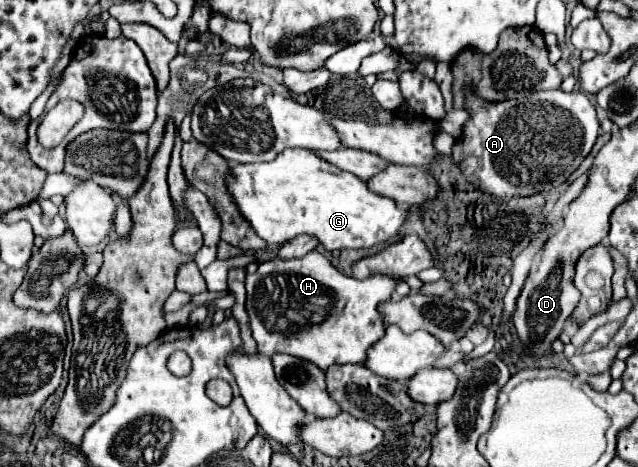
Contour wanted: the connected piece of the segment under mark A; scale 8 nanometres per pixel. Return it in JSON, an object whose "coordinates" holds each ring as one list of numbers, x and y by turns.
{"coordinates":[[470,91,466,93,466,109,472,113,472,117,464,125,460,141,456,141,454,145,452,159,462,165,462,173,472,179,476,187,490,193,500,203,508,203,512,197,540,193,544,187,562,185,586,159,600,133,596,107,582,91,536,91,530,97,506,99,500,103,488,103]]}

